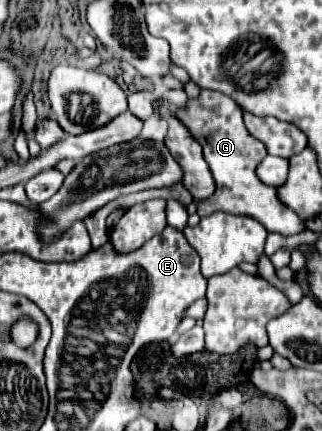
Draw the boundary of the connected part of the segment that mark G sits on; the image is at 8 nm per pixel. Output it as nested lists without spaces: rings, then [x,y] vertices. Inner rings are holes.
[[[203,89],[197,99],[189,99],[187,109],[177,109],[183,125],[195,135],[203,147],[205,161],[215,179],[215,195],[197,201],[197,215],[207,217],[213,211],[227,211],[235,215],[249,215],[265,225],[267,231],[277,231],[281,235],[295,235],[305,229],[305,223],[277,201],[277,189],[261,183],[255,175],[255,167],[267,157],[267,147],[249,135],[243,125],[243,109],[225,93]]]

